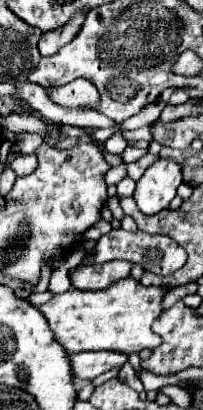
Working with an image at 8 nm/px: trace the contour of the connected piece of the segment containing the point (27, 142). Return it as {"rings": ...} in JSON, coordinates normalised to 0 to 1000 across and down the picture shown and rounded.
{"rings":[[[113,324],[84,334],[84,359],[113,378],[163,378],[182,373],[192,354],[212,349],[212,329],[182,324]]]}

